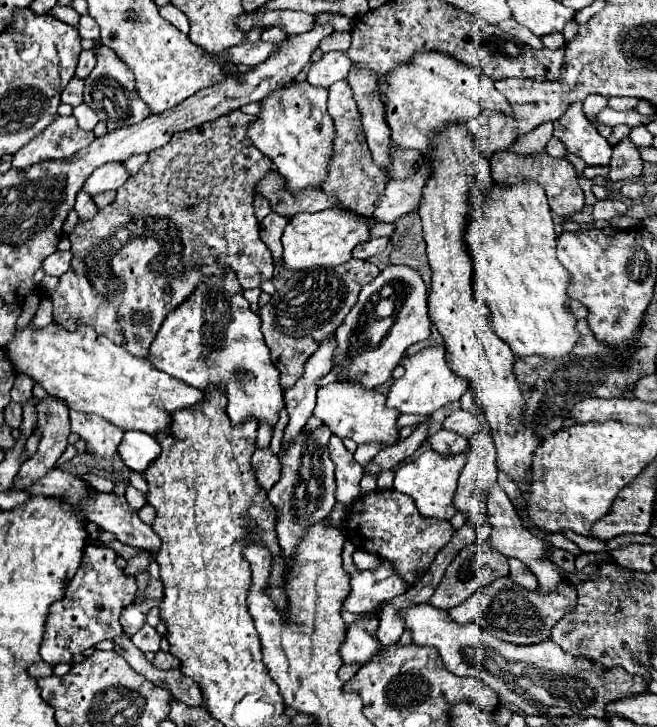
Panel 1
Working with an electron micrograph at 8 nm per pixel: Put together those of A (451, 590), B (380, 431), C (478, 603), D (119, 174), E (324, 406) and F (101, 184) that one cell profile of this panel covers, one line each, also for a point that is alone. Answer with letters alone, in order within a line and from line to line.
A
B E
C
D F

